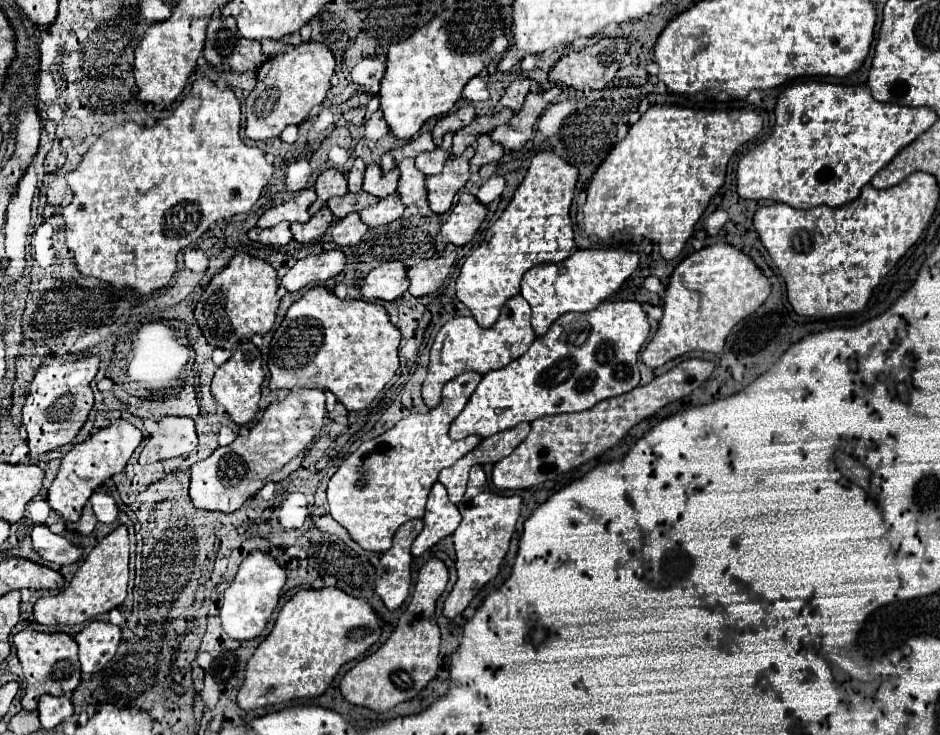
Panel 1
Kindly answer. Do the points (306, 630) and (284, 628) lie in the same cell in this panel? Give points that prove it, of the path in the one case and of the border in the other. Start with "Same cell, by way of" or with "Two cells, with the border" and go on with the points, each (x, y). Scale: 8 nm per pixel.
Same cell, by way of (301, 627)

